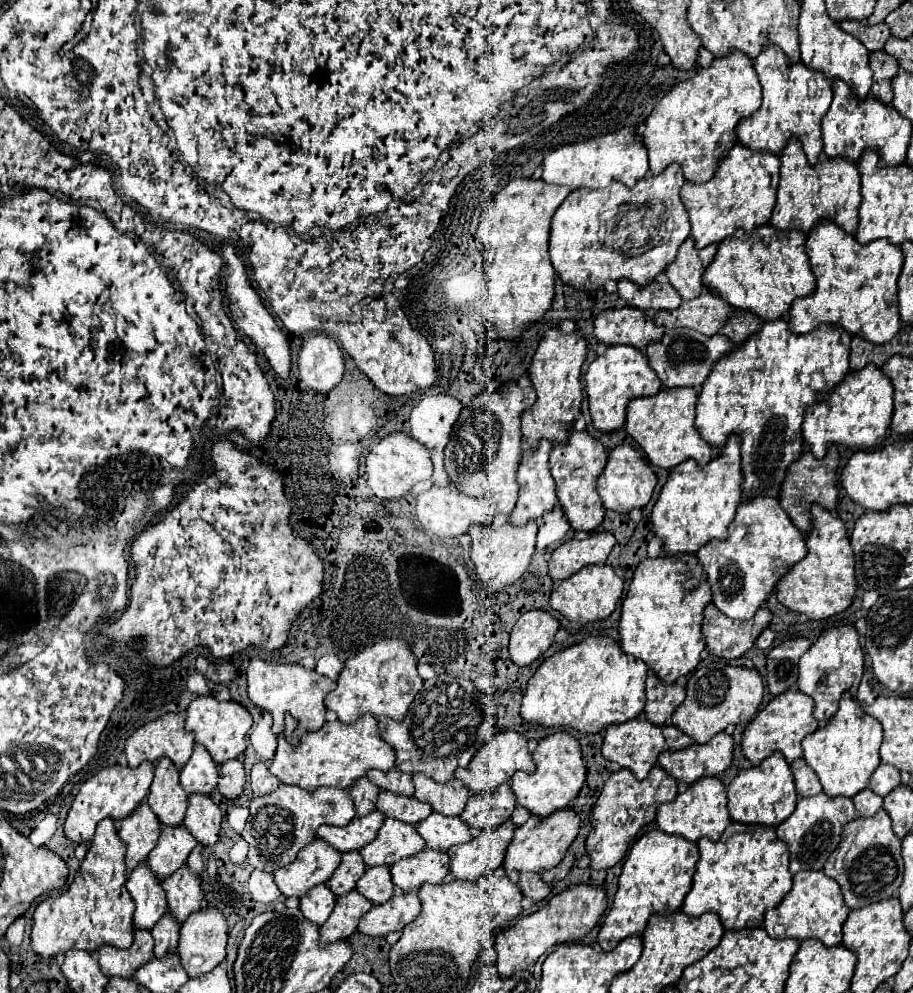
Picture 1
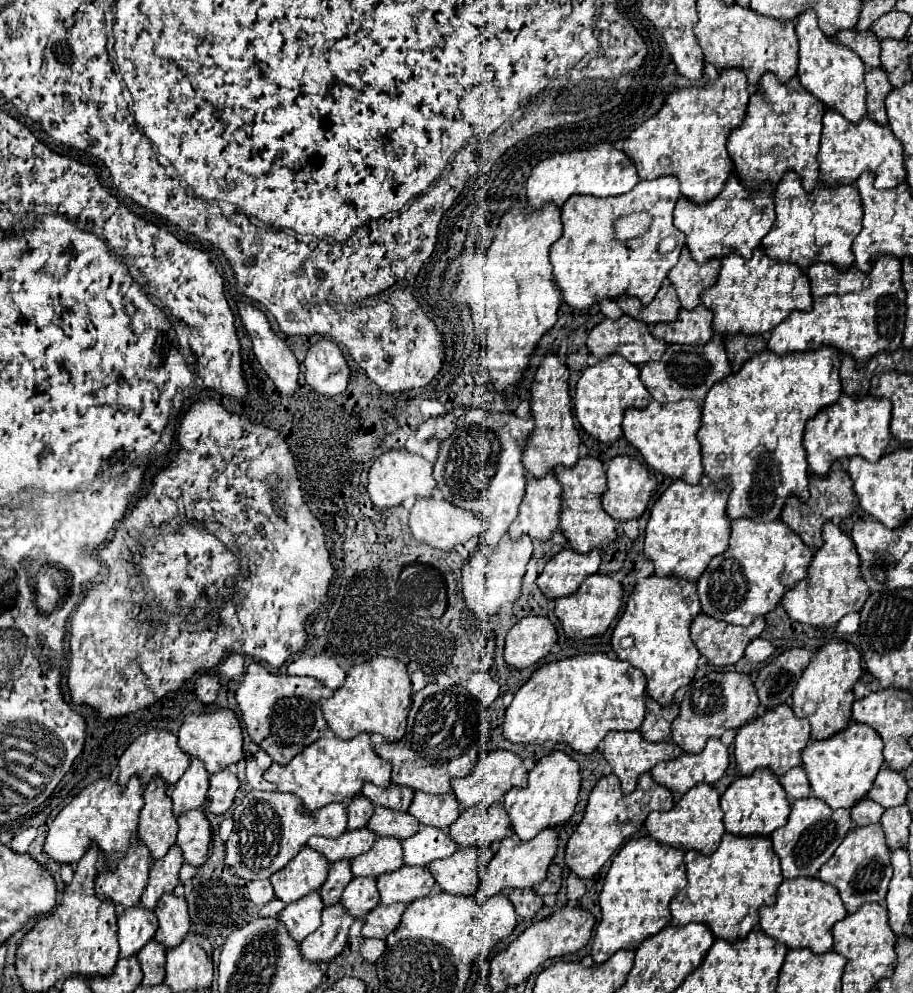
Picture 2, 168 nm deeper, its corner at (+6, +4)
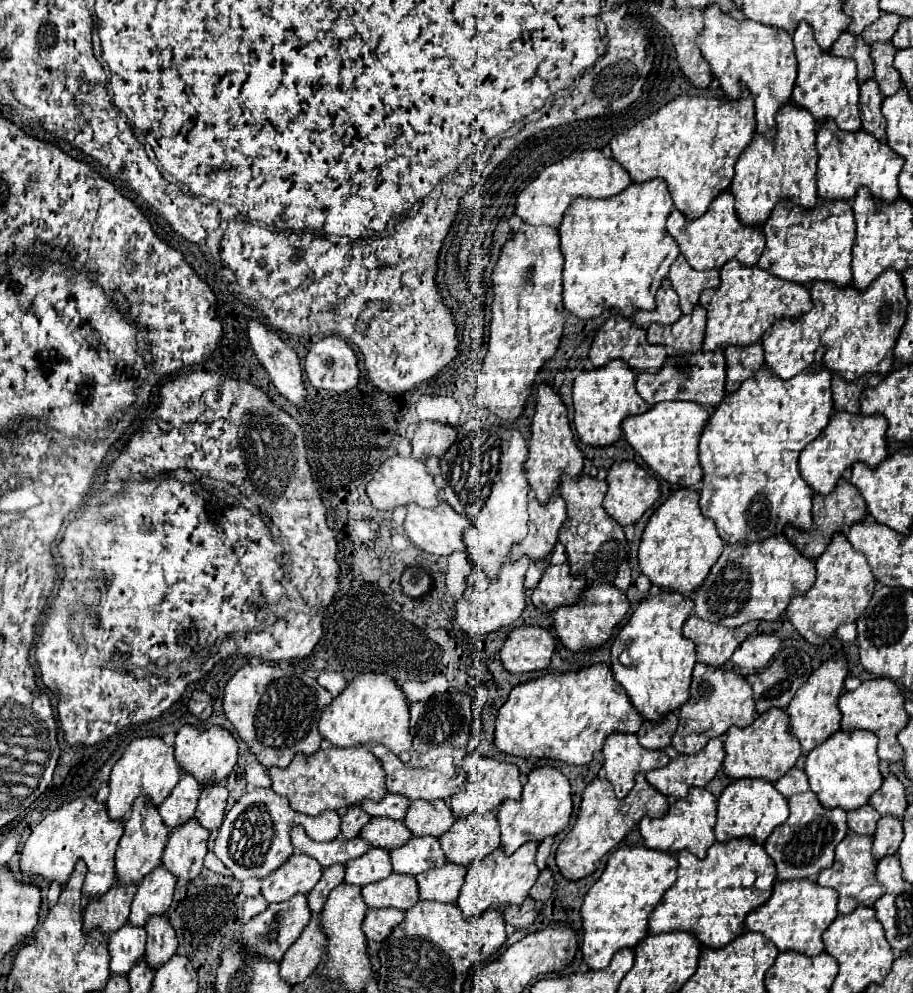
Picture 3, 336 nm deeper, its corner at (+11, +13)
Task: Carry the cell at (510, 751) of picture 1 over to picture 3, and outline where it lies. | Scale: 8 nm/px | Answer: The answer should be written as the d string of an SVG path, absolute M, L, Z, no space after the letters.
M484 756L480 760L480 764L476 766L476 770L466 780L464 788L456 796L450 798L452 812L458 814L458 816L468 816L472 812L484 814L488 810L494 810L506 798L518 800L520 798L520 792L522 792L522 784L520 784L520 778L518 776L520 776L520 772L518 772L518 766L516 764L510 764L510 762L504 762L504 760L496 760L496 758Z

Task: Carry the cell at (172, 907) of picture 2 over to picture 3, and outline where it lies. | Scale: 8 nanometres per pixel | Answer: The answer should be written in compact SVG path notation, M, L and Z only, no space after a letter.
M166 914L152 916L152 920L148 920L146 924L146 932L148 932L148 944L144 958L152 968L158 968L176 952L178 938Z

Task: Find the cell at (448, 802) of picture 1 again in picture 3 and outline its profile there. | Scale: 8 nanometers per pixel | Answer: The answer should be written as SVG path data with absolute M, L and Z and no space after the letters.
M414 800L404 822L414 836L442 836L452 826L454 816L446 800Z

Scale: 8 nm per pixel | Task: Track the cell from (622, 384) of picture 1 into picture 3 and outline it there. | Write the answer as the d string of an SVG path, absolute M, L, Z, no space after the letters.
M612 360L612 364L606 364L604 368L592 368L582 370L572 386L574 396L574 426L584 444L590 446L610 446L614 444L620 434L620 422L622 418L630 414L642 414L650 406L640 398L636 392L636 374L628 368L622 360Z

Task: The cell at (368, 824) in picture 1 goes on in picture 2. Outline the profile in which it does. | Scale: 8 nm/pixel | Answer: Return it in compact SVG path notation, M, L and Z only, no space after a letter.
M357 829L357 833L343 833L337 839L327 839L327 837L309 837L307 847L319 851L329 863L341 861L341 859L353 859L361 853L367 853L377 837L369 833L369 829Z

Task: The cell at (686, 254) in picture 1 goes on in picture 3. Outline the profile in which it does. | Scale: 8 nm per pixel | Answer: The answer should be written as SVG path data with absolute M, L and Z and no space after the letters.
M678 256L676 262L670 266L668 278L672 282L672 288L680 296L680 308L684 314L690 314L692 308L698 304L698 296L706 288L718 288L720 276L718 270L704 270L698 272L690 268L690 264L684 260L684 256Z

